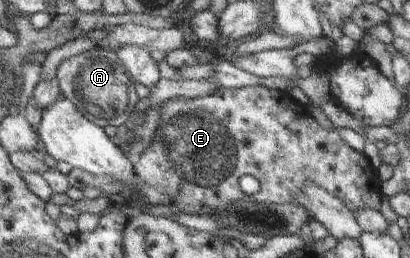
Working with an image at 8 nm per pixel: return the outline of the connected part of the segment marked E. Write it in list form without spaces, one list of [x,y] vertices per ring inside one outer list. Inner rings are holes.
[[[244,86],[239,88],[228,88],[219,87],[211,95],[206,95],[205,97],[196,97],[193,99],[175,97],[170,100],[166,100],[161,103],[160,106],[160,127],[156,127],[156,133],[152,137],[152,147],[135,157],[132,160],[133,171],[138,175],[140,181],[144,181],[148,187],[152,189],[160,189],[164,193],[168,193],[168,199],[172,203],[173,209],[178,209],[180,213],[188,213],[190,215],[196,216],[210,216],[210,211],[227,211],[229,209],[230,203],[235,203],[236,201],[250,201],[250,203],[296,203],[303,206],[304,198],[302,193],[300,193],[300,187],[304,183],[314,183],[316,187],[328,191],[328,193],[336,195],[351,212],[360,211],[360,209],[374,209],[378,212],[378,207],[380,207],[380,181],[377,176],[377,171],[374,169],[368,158],[363,154],[363,152],[356,152],[354,149],[350,148],[348,144],[330,127],[330,129],[324,129],[324,127],[318,125],[318,123],[312,118],[311,114],[305,106],[301,106],[299,103],[295,103],[294,99],[290,99],[286,95],[285,90],[268,89],[265,86]],[[242,175],[252,175],[259,183],[259,190],[254,193],[247,195],[240,190],[238,187],[238,179]]]

